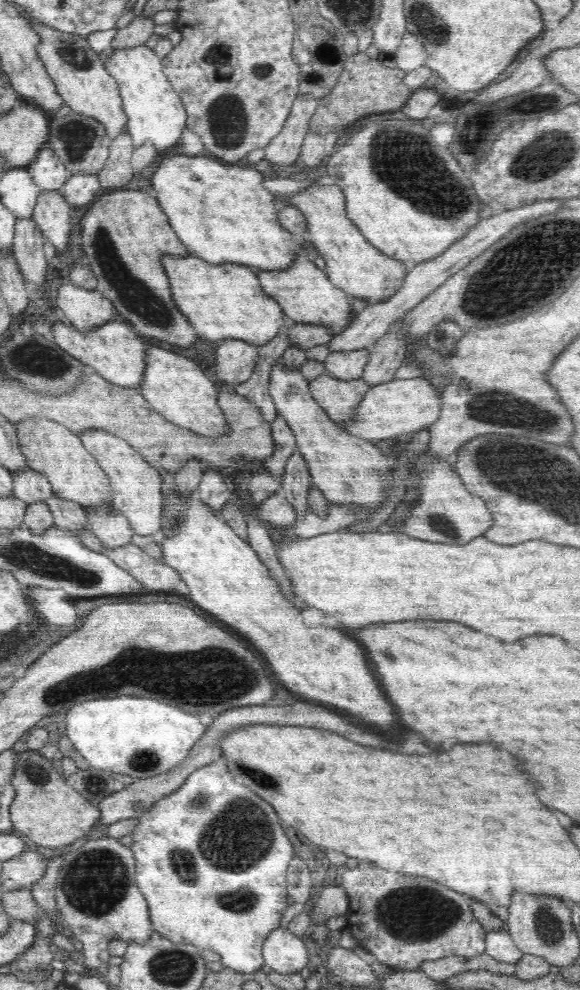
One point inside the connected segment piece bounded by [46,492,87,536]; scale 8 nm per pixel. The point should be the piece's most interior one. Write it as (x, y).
(69, 515)

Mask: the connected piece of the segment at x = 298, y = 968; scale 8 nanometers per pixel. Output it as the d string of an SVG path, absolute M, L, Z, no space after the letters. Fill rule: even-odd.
M278 927L263 942L264 968L284 974L302 972L306 974L308 950L306 941L292 934L289 929Z

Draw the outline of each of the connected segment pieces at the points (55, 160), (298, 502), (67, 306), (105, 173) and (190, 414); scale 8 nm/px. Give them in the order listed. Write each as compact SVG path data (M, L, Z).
M48 143L38 152L36 160L32 160L27 172L37 187L47 192L60 190L64 182L70 178L65 164L61 162L55 151L49 148Z
M296 450L286 462L281 489L297 515L303 515L310 509L307 496L312 484L313 480L306 461Z
M71 282L57 292L56 306L64 312L70 325L80 331L87 331L112 321L115 314L112 301L100 292L82 290Z
M124 129L111 140L108 160L97 174L104 190L122 189L126 182L131 182L134 173L131 157L136 147L133 145L132 135Z
M148 348L139 393L165 420L206 437L221 437L227 431L226 419L217 403L219 383L210 381L192 360L164 348Z

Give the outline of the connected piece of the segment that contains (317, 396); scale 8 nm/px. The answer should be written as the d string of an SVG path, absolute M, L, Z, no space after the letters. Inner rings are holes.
M326 372L309 380L309 389L314 400L338 424L352 422L355 408L370 387L362 377L340 380Z

